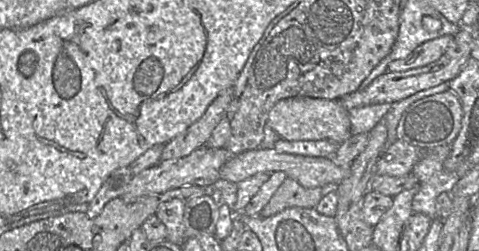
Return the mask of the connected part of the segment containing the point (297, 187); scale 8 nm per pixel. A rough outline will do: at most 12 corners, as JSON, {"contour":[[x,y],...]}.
{"contour":[[287,177],[259,216],[315,208],[323,188]]}

